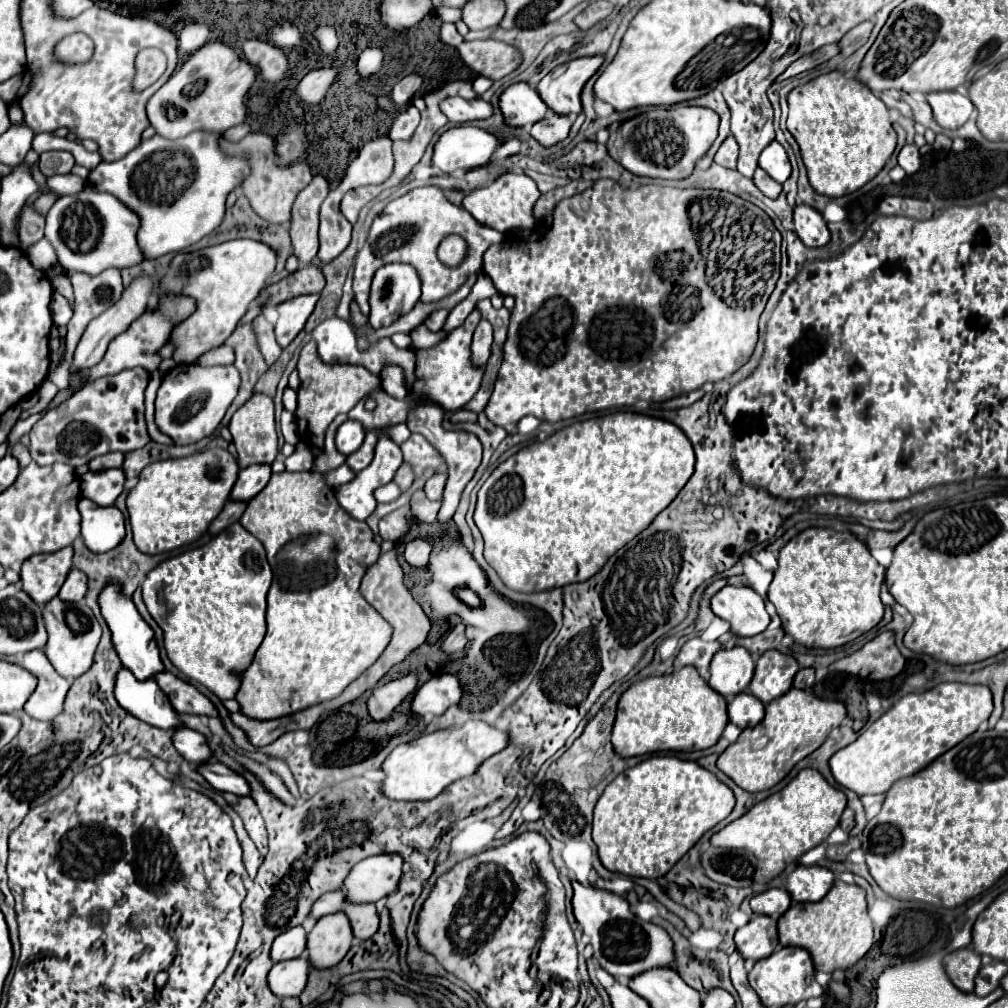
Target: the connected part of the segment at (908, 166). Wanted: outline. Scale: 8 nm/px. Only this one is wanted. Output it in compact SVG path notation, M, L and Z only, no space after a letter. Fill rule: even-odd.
M912 143L912 145L904 145L902 151L898 153L898 165L908 173L916 173L920 169L920 153L918 153L918 147Z

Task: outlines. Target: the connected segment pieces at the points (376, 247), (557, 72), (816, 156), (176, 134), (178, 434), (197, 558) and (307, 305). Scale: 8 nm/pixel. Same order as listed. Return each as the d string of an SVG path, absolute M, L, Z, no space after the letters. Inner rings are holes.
M418 187L408 191L406 195L390 201L386 209L374 219L372 229L368 233L366 243L358 251L356 263L354 263L353 291L354 299L358 303L361 312L368 315L370 307L368 298L370 295L370 283L372 275L386 263L432 263L432 275L434 275L434 261L436 261L436 277L450 277L450 285L462 285L468 275L478 274L482 268L482 255L490 245L504 241L504 235L496 229L484 227L474 221L474 217L456 205L452 205L438 187ZM448 235L460 235L468 244L467 256L458 267L444 265L436 251L444 237Z
M592 55L554 67L536 87L542 101L558 115L578 115L582 111L582 87L598 71L602 63L604 57Z
M830 71L826 75L812 79L806 85L792 89L788 95L788 107L790 107L788 131L798 141L802 151L802 161L808 169L810 185L820 195L844 197L848 193L858 191L862 185L866 185L882 171L882 167L896 149L896 131L892 127L892 135L890 135L888 107L864 83L860 83L858 79L844 77L840 71Z
M206 43L194 55L184 61L180 69L172 73L172 77L148 99L146 111L152 127L166 139L180 139L196 129L204 131L218 131L224 133L226 129L244 123L248 115L248 91L256 79L254 67L240 59L234 49L224 43ZM202 79L204 91L196 97L186 97L184 89L192 83Z
M176 365L162 379L156 395L154 421L160 433L168 435L176 445L198 443L210 437L220 421L224 419L228 407L232 405L240 387L240 373L234 365L226 367L202 367L202 365Z
M232 523L232 527L210 539L206 545L180 553L154 567L142 583L142 593L152 619L164 631L164 649L172 665L186 677L210 689L216 697L234 699L240 687L238 673L252 663L254 653L266 635L264 613L270 583L272 569L268 567L264 545L240 523Z
M300 295L294 299L288 299L280 303L278 309L278 321L276 321L276 341L284 349L290 345L290 341L304 329L306 319L314 311L316 301L320 295Z

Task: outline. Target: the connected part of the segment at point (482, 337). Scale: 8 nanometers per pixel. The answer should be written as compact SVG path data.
M482 319L474 331L472 339L472 363L476 367L484 367L490 357L490 345L492 345L492 325Z

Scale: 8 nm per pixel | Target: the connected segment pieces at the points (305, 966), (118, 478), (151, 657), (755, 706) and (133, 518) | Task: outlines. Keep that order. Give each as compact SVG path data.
M306 955L284 963L276 963L272 971L268 971L268 987L280 999L298 997L306 987L308 971L310 971L310 963Z
M122 469L88 471L80 475L80 495L94 501L96 505L114 505L122 489L124 489Z
M112 579L104 585L104 589L98 595L98 605L100 605L100 613L112 633L112 643L116 647L116 653L118 653L122 665L128 667L136 675L136 679L148 679L148 677L154 677L156 673L164 671L164 665L162 665L160 653L158 653L158 645L154 639L154 631L140 617L132 597L122 593L122 587L118 581Z
M740 693L728 703L728 719L740 729L754 727L764 719L764 705L750 693Z
M220 447L206 449L182 459L150 463L126 497L134 543L140 551L156 555L196 541L208 531L212 519L222 511L238 477L236 459Z

